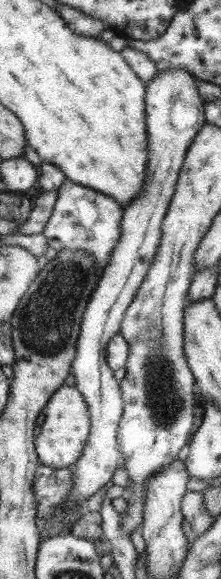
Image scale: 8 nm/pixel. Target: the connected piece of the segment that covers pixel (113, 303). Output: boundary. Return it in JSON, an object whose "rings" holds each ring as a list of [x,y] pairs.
{"rings":[[[167,69],[163,72],[157,71],[155,77],[145,85],[144,111],[147,158],[144,181],[134,199],[131,199],[124,207],[121,207],[120,235],[115,241],[115,246],[109,251],[107,262],[100,270],[101,274],[82,314],[80,331],[76,340],[76,351],[72,360],[72,369],[70,370],[74,378],[74,387],[81,393],[87,405],[89,428],[85,446],[81,449],[80,458],[72,464],[74,470],[73,478],[71,478],[71,490],[67,494],[67,500],[63,502],[61,515],[67,515],[75,507],[83,508],[84,503],[91,495],[111,481],[113,472],[117,469],[117,459],[120,458],[120,452],[116,443],[116,430],[122,413],[122,394],[118,380],[113,378],[112,370],[107,364],[106,346],[109,340],[119,332],[124,312],[142,284],[149,265],[153,262],[160,241],[162,218],[174,193],[185,153],[197,132],[205,124],[202,100],[199,98],[195,86],[196,80],[185,69]]]}

